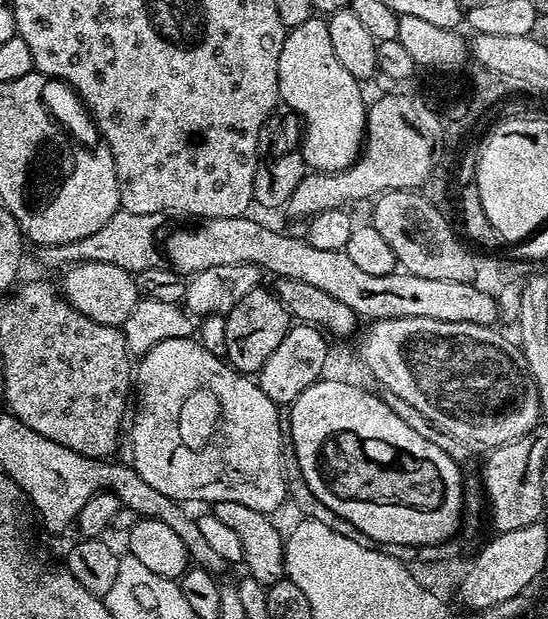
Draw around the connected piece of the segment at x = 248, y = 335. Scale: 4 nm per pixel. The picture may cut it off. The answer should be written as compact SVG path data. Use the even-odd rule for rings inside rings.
M259 286L252 294L244 294L232 310L225 313L226 318L226 355L231 368L245 374L257 374L268 362L272 350L280 346L284 334L292 327L292 317L285 306L278 301L277 296L269 287Z

